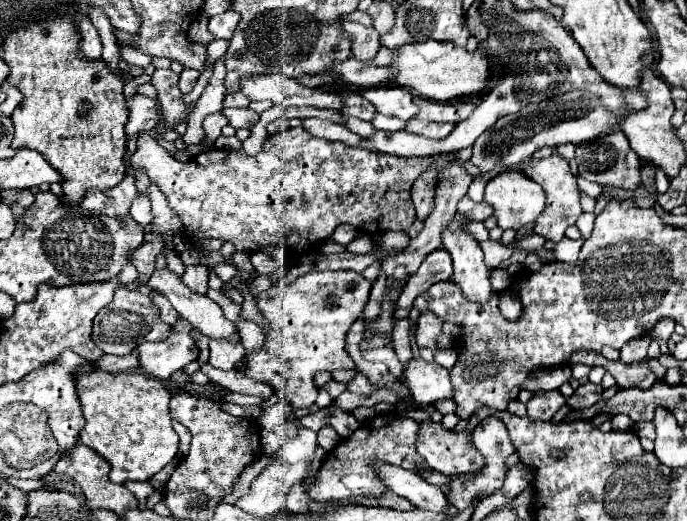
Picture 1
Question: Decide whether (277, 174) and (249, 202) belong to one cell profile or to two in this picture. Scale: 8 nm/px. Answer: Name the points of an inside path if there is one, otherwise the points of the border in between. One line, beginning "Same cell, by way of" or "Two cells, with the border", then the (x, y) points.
Same cell, by way of (264, 191)

